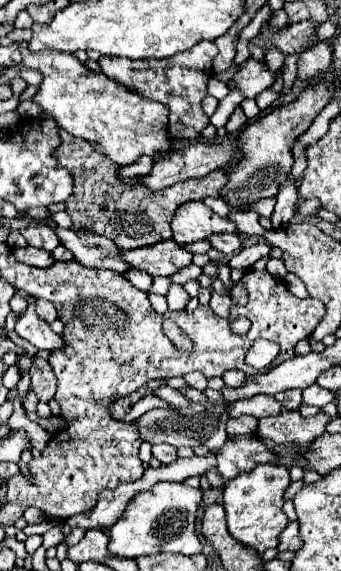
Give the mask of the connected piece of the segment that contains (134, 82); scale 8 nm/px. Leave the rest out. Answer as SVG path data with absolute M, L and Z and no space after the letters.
M196 43L190 51L182 51L182 55L172 55L170 59L120 59L120 57L100 57L102 73L118 83L126 83L130 91L146 99L160 101L170 111L168 131L174 139L190 139L194 141L200 131L210 123L210 119L202 111L202 99L206 97L206 83L212 77L212 59L218 53L214 43Z

